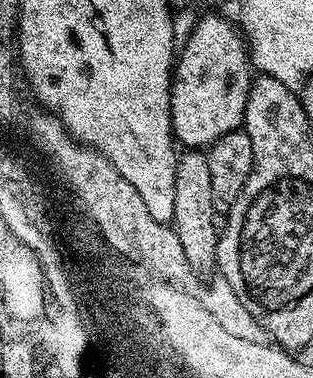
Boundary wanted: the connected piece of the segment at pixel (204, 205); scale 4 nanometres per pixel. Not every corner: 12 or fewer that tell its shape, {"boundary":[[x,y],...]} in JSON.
{"boundary":[[181,152],[171,227],[193,270],[216,263],[207,152]]}

